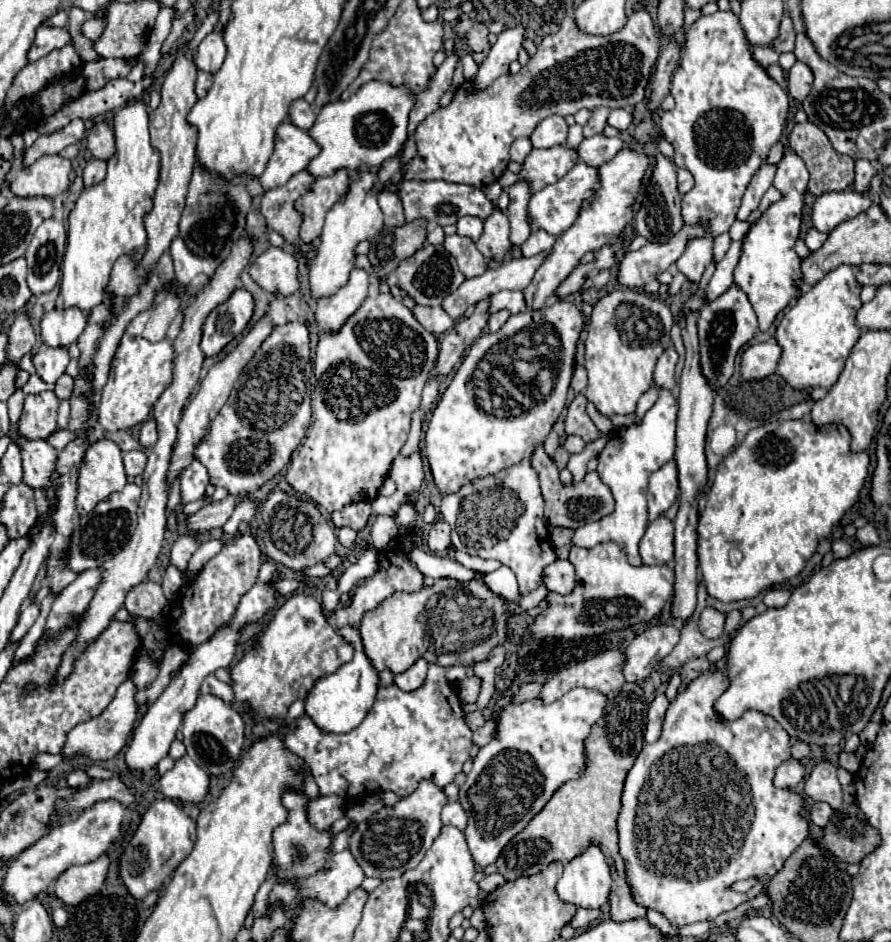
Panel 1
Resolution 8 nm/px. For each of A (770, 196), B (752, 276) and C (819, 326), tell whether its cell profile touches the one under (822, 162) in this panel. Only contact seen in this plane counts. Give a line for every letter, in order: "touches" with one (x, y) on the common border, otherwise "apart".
A: apart
B: touches (804, 165)
C: apart

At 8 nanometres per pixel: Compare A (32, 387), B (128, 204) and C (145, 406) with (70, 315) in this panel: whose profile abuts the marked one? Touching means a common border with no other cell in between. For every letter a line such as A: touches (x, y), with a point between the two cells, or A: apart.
A: apart
B: touches (79, 308)
C: apart

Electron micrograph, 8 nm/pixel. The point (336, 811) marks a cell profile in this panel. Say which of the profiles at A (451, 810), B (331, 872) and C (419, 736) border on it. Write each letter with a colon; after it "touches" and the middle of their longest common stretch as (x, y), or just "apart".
A: apart
B: touches (311, 822)
C: touches (337, 794)

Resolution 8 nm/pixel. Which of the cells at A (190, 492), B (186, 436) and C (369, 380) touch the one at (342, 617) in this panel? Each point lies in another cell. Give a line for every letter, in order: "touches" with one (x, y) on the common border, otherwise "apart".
A: apart
B: apart
C: apart

